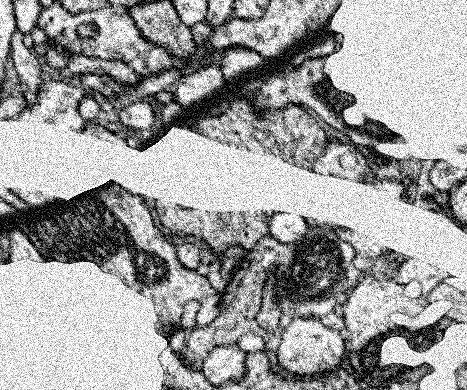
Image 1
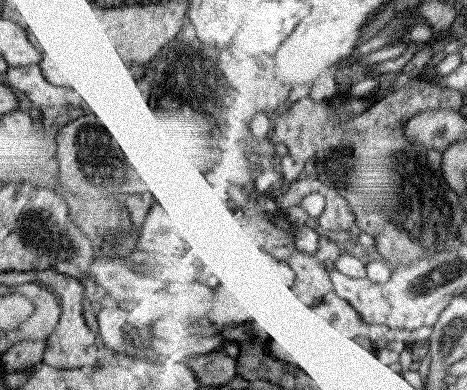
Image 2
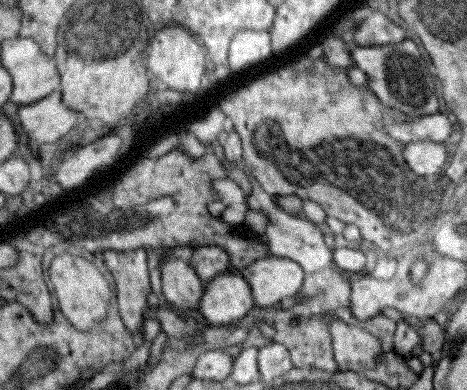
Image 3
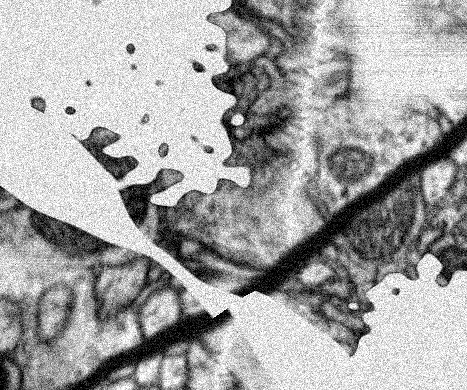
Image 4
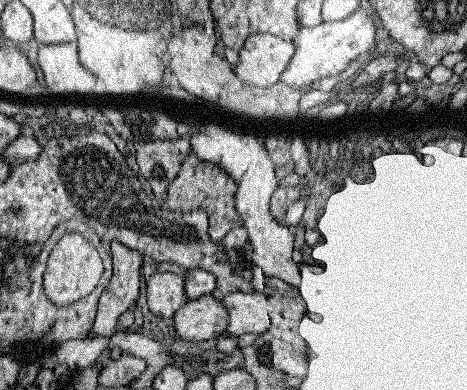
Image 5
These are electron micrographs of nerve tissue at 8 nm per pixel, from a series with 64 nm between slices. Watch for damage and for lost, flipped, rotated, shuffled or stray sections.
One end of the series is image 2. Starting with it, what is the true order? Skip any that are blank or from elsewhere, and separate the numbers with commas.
2, 5, 3, 1, 4

